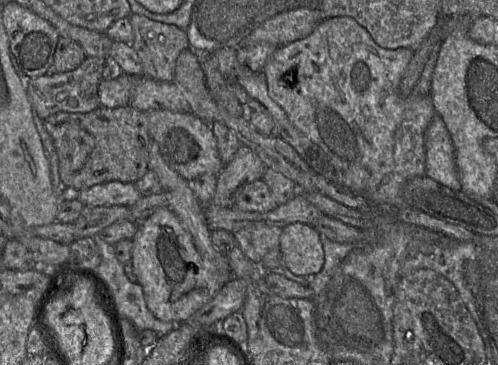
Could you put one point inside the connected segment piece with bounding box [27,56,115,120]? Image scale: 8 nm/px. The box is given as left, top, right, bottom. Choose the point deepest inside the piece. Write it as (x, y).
(76, 91)

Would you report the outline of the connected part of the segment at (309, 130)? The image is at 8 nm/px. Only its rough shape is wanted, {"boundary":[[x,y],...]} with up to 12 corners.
{"boundary":[[323,20],[263,69],[291,123],[374,207],[425,175],[415,51]]}

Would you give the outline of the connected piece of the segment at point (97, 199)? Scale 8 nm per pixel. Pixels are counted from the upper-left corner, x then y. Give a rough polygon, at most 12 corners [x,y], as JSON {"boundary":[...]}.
{"boundary":[[111,181],[83,189],[84,206],[133,206],[135,183]]}

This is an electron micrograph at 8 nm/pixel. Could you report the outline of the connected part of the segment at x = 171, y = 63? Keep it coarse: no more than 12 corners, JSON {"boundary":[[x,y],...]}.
{"boundary":[[133,13],[144,76],[173,81],[186,29]]}

